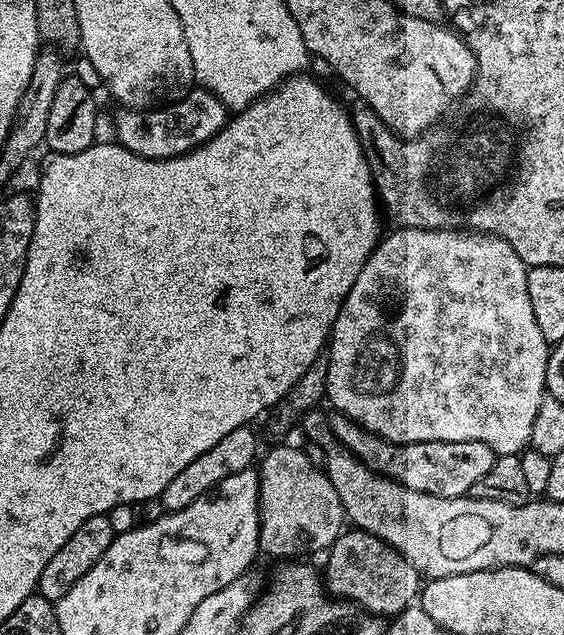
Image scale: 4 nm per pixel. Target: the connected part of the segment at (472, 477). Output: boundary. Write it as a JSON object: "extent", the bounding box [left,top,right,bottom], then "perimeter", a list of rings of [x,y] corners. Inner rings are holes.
{"extent":[330,412,498,498],"perimeter":[[[339,412],[330,418],[332,431],[341,446],[345,446],[353,456],[361,458],[375,474],[393,478],[398,484],[414,492],[426,492],[439,498],[463,498],[490,472],[498,455],[481,442],[388,442],[376,434],[371,434],[357,422]]]}

